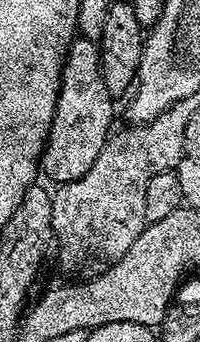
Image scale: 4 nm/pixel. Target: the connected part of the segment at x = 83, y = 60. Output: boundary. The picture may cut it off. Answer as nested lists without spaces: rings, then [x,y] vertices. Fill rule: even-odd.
[[[76,36],[63,61],[59,98],[53,111],[53,123],[47,143],[43,147],[42,176],[47,176],[54,183],[81,179],[81,175],[85,175],[85,171],[93,167],[93,159],[101,155],[113,132],[111,120],[115,117],[114,104],[116,102],[109,87],[105,87],[103,61],[99,57],[98,44],[87,37]]]

